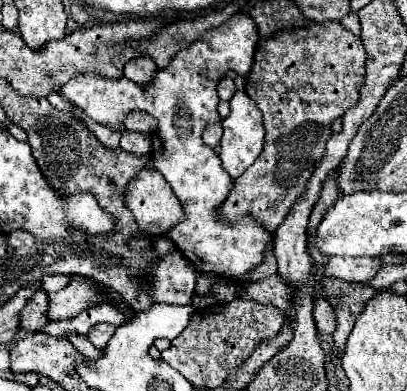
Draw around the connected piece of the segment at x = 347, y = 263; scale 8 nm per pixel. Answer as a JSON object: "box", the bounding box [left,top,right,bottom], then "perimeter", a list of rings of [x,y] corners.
{"box":[324,256,382,282],"perimeter":[[[332,256],[326,264],[324,274],[336,276],[346,282],[368,282],[382,268],[380,258],[340,258]]]}

